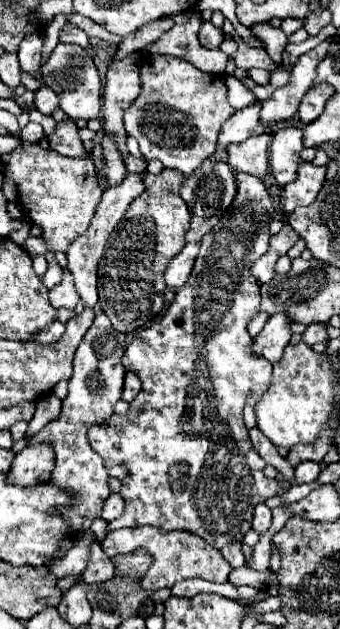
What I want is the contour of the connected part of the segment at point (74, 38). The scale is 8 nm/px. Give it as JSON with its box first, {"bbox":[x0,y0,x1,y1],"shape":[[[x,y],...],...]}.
{"bbox":[59,24,95,58],"shape":[[[69,24],[63,26],[61,32],[59,32],[59,42],[63,42],[63,44],[77,44],[77,46],[85,48],[85,52],[91,58],[95,58],[95,52],[93,52],[93,46],[89,42],[89,36],[81,28],[77,28],[77,26],[69,26]]]}

